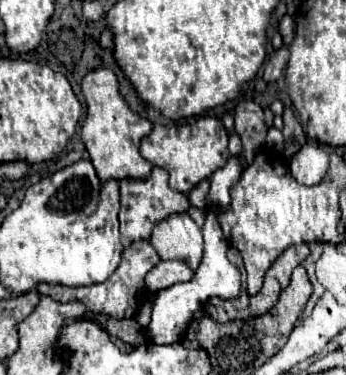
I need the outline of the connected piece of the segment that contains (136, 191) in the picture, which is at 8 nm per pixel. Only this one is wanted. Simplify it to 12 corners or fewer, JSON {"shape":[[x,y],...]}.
{"shape":[[167,171],[121,181],[121,241],[149,239],[157,221],[189,207]]}

